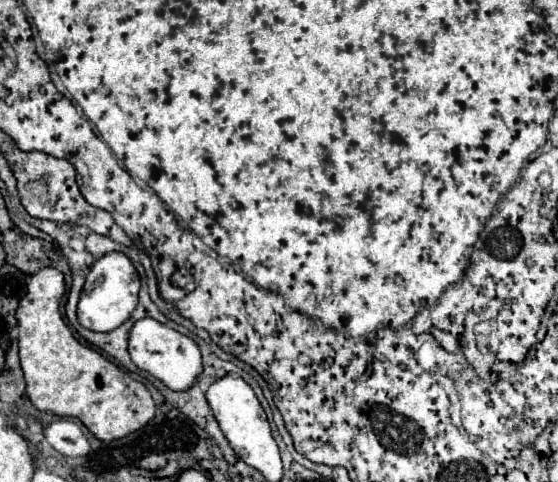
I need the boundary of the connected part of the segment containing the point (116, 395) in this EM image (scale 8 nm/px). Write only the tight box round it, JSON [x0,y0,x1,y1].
[16,266,156,442]

